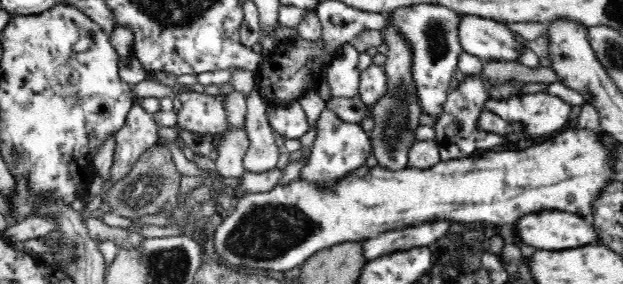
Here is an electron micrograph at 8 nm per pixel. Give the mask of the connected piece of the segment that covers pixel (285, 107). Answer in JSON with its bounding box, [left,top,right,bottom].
[266,100,309,139]

